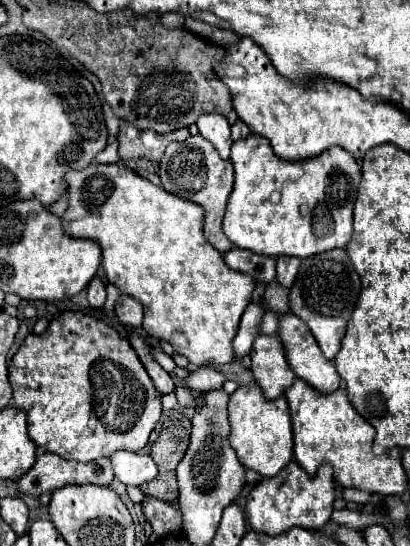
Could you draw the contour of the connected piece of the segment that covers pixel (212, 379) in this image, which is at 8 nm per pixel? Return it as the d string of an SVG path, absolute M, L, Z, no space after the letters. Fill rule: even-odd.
M199 368L189 372L189 376L185 378L185 386L193 392L209 392L209 390L217 390L221 388L221 384L225 382L223 374L213 370L213 368Z

